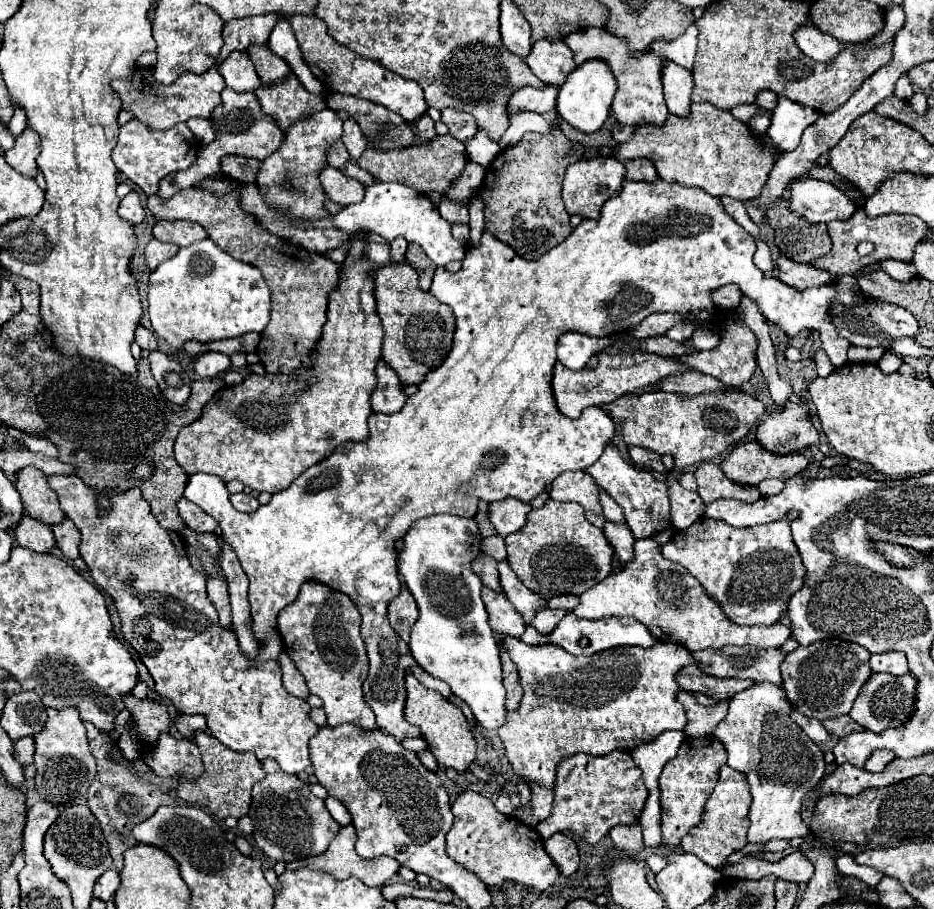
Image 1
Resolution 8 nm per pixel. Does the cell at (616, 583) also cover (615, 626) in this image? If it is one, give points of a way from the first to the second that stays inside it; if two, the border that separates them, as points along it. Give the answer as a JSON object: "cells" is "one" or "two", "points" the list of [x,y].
{"cells":"two","points":[[572,612],[578,619],[589,620],[611,616],[633,617],[649,629],[649,632],[656,641]]}

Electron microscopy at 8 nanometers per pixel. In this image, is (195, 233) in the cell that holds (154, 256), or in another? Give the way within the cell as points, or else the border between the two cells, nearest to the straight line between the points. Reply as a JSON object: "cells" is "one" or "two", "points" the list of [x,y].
{"cells":"two","points":[[154,237],[157,240],[160,240],[161,242],[173,243],[180,247]]}

